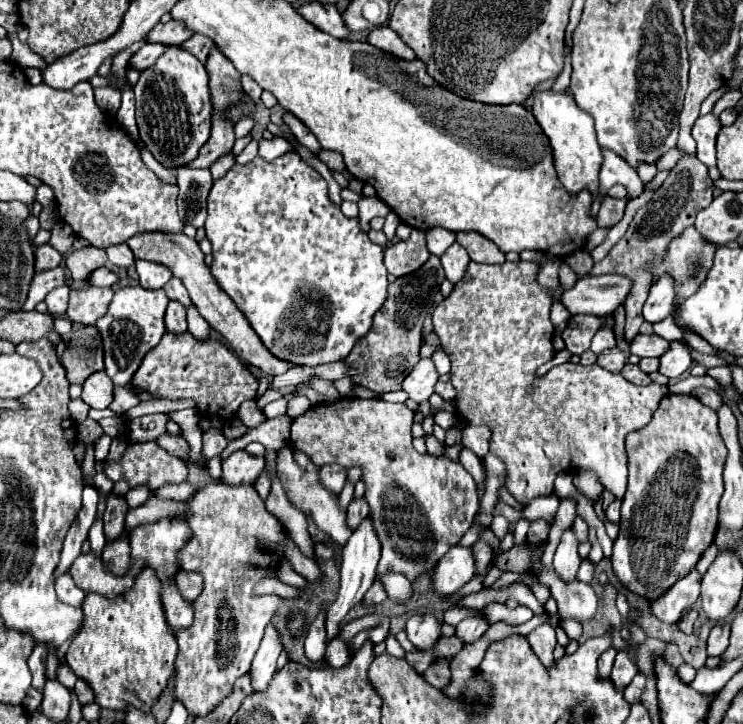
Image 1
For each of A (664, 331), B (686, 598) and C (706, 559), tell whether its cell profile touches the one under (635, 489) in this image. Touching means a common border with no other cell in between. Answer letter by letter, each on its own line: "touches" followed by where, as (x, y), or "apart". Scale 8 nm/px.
A: apart
B: touches (671, 586)
C: touches (702, 554)

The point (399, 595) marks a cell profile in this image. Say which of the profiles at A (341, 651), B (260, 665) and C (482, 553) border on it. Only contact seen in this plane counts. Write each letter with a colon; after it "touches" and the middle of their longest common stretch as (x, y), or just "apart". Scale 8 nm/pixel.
A: apart
B: apart
C: apart

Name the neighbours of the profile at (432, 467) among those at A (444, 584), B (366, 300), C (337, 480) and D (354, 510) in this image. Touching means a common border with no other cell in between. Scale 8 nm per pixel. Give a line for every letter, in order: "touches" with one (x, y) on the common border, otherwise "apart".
A: touches (440, 558)
B: apart
C: touches (334, 463)
D: touches (367, 505)

